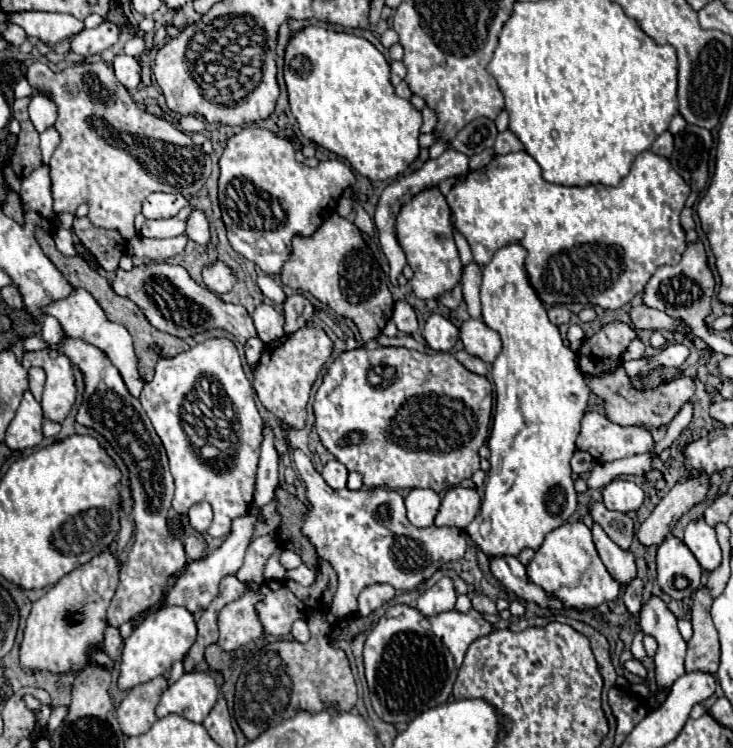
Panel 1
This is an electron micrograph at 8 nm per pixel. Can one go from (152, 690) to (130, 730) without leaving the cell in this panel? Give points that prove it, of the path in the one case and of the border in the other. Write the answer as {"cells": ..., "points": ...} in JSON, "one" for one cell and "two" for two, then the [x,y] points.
{"cells":"one","points":[[142,710]]}

